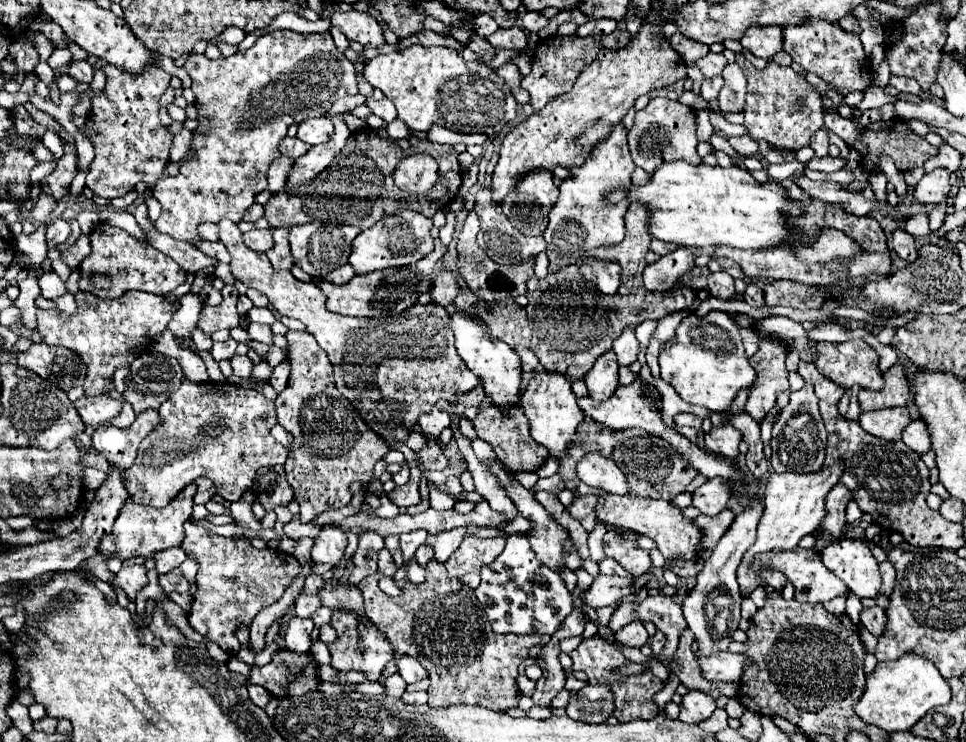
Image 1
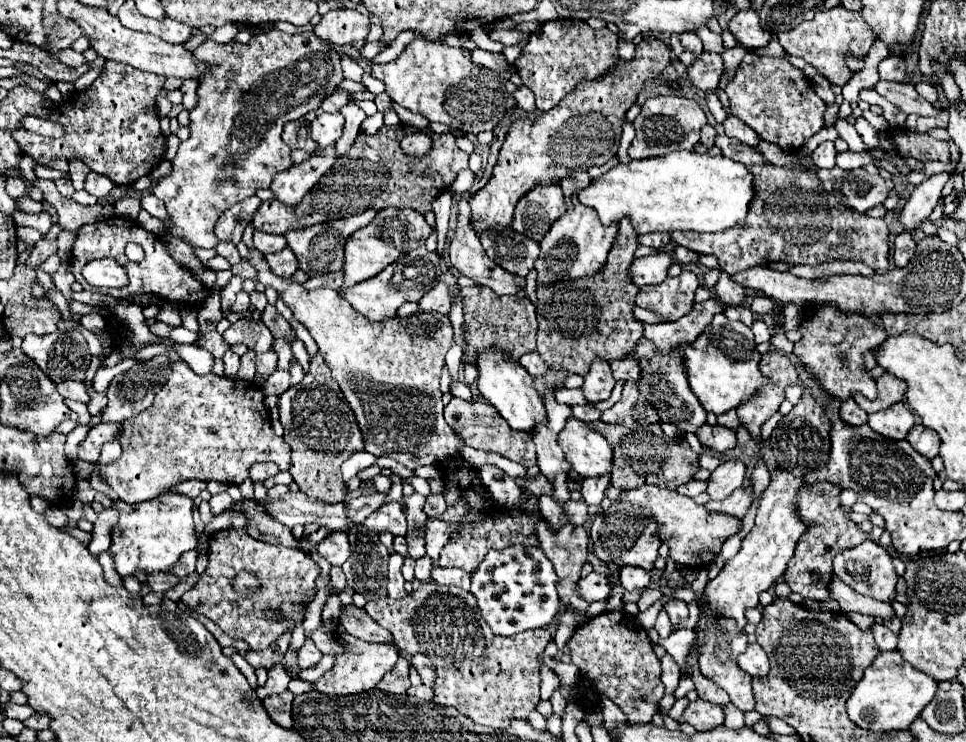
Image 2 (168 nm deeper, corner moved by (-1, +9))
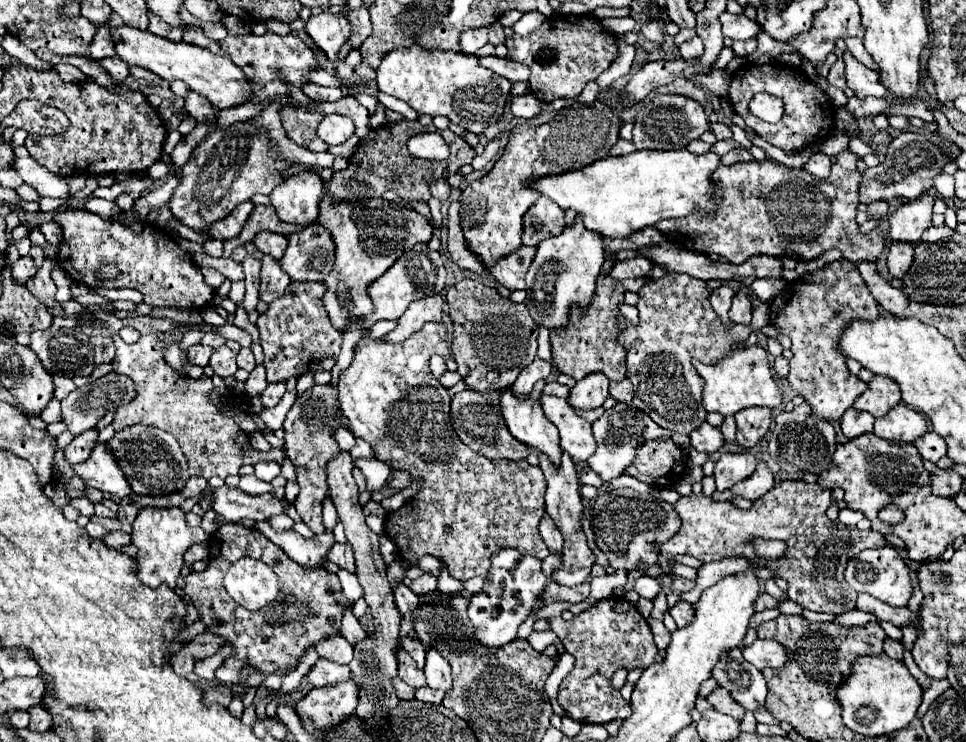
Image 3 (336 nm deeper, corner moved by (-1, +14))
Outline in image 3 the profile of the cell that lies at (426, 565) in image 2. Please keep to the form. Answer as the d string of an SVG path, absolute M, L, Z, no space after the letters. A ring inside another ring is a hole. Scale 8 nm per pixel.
M423 572L423 576L419 576L417 580L413 580L411 590L415 590L415 594L429 594L437 590L437 578L431 572Z

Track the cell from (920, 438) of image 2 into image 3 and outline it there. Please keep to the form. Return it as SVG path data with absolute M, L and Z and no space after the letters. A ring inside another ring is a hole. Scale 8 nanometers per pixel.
M927 432L927 434L919 436L919 440L915 440L915 448L919 450L919 454L925 460L931 460L931 462L937 462L947 452L945 440L935 432Z

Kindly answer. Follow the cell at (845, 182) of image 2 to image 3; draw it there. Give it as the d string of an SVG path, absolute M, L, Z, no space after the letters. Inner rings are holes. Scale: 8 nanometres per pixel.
M901 132L887 150L887 158L883 164L875 168L867 168L861 174L863 184L859 186L859 196L863 204L871 204L875 200L893 200L893 198L907 198L913 200L921 194L925 194L933 186L933 176L941 172L941 168L949 162L943 148L947 148L949 140L943 140L933 132L933 144L931 138L915 132Z

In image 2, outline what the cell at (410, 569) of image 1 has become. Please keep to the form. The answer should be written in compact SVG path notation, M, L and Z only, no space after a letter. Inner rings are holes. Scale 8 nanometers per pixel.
M433 569L433 581L439 585L457 585L465 591L469 591L471 575L463 569Z

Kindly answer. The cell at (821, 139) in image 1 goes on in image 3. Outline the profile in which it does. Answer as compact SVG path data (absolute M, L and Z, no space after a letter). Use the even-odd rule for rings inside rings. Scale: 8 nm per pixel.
M813 152L813 156L805 164L805 170L809 174L813 174L815 178L827 178L829 170L831 170L831 160L825 152Z

